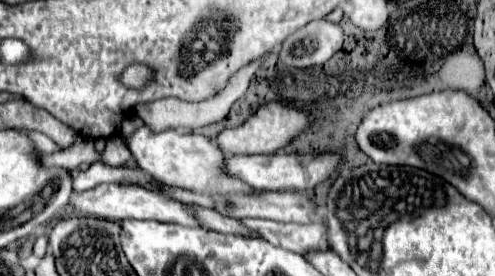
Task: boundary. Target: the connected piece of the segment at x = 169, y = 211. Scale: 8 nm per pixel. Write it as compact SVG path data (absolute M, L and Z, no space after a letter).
M98 185L94 189L82 191L82 193L72 193L70 197L70 205L74 207L74 211L78 215L94 215L100 219L110 219L110 221L120 221L120 219L154 219L154 221L162 221L162 223L178 223L184 227L202 227L200 221L196 219L194 211L190 205L184 205L180 201L174 201L170 197L146 191L144 187L130 187L130 185Z

